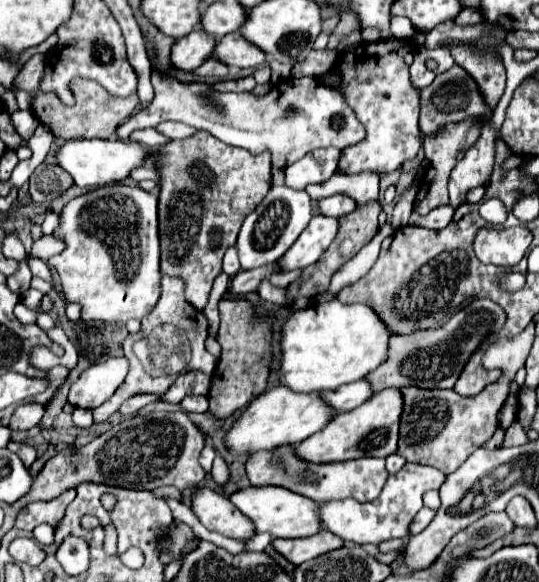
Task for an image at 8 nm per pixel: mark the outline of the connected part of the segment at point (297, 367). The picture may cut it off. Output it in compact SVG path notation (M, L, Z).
M339 299L291 313L281 325L279 383L295 393L337 389L363 379L385 361L389 333L367 305L343 305Z

